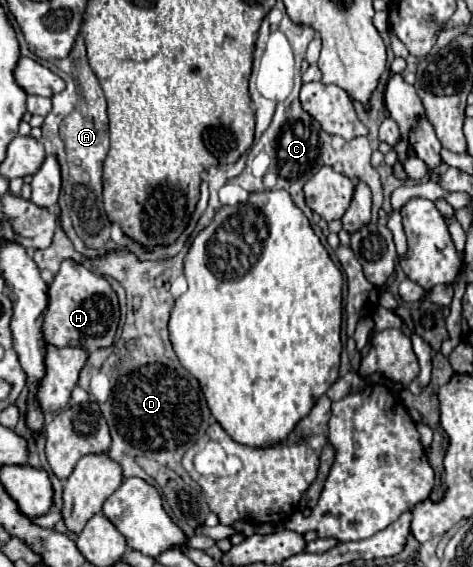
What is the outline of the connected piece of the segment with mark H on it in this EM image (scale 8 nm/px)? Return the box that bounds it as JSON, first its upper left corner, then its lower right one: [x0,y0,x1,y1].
[43,258,119,348]

